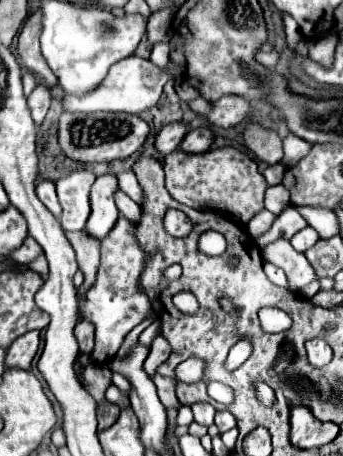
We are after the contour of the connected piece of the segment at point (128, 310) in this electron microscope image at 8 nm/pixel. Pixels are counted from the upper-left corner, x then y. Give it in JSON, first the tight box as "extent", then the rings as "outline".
{"extent":[78,215,152,361],"outline":[[[122,215],[118,217],[114,229],[106,235],[106,239],[102,239],[96,281],[88,289],[82,303],[78,305],[82,317],[96,327],[96,345],[90,353],[92,361],[112,359],[118,353],[126,333],[130,333],[130,329],[136,327],[136,313],[152,313],[148,295],[140,287],[140,277],[146,267],[146,253],[142,251],[134,235],[134,229],[136,229],[134,223],[130,223]]]}

